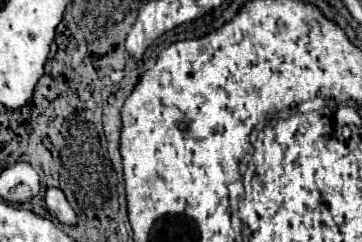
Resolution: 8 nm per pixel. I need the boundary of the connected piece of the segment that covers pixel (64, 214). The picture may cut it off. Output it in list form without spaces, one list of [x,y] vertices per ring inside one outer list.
[[[48,187],[46,189],[46,195],[44,195],[44,201],[48,205],[48,211],[52,215],[56,215],[56,219],[60,223],[66,223],[66,225],[76,225],[76,213],[74,209],[70,207],[70,203],[66,201],[64,193],[56,187]]]

